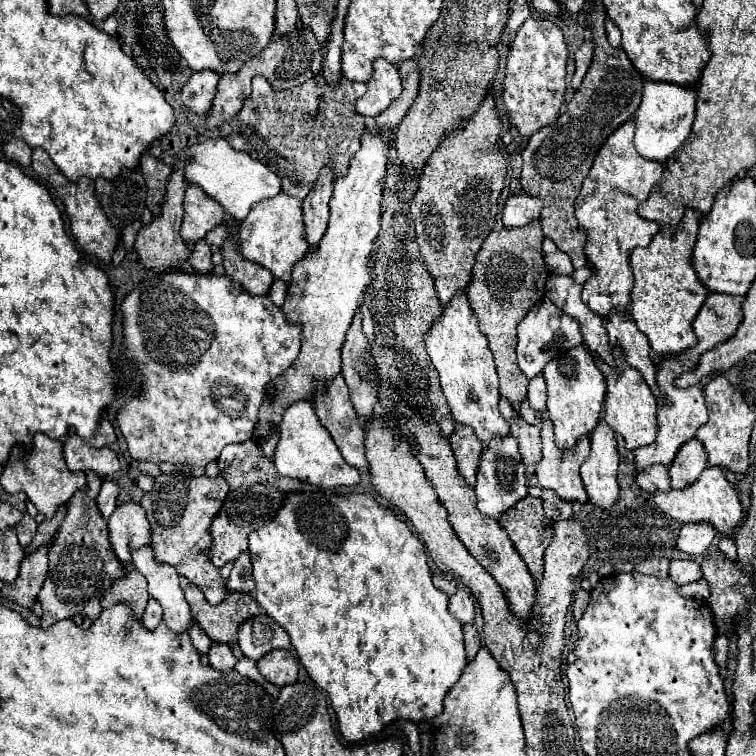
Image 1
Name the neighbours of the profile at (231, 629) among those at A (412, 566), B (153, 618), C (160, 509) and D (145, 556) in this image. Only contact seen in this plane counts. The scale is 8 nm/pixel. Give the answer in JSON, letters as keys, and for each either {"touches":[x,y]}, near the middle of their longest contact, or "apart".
{"A":{"touches":[258,604]},"B":"apart","C":{"touches":[205,597]},"D":{"touches":[188,605]}}

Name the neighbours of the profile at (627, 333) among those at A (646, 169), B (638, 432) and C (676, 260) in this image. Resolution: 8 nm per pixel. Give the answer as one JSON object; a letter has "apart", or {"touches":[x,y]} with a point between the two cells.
{"A":{"touches":[615,311]},"B":{"touches":[643,379]},"C":{"touches":[640,330]}}

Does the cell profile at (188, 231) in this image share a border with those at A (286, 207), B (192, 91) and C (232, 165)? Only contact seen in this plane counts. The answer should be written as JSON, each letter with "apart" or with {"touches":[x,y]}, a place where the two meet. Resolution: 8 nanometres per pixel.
{"A":{"touches":[216,226]},"B":"apart","C":{"touches":[209,197]}}

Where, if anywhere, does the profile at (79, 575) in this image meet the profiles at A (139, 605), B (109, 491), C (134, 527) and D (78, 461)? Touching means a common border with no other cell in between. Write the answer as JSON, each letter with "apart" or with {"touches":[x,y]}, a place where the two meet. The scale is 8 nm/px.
{"A":{"touches":[118,578]},"B":{"touches":[97,503]},"C":{"touches":[112,548]},"D":{"touches":[94,473]}}

